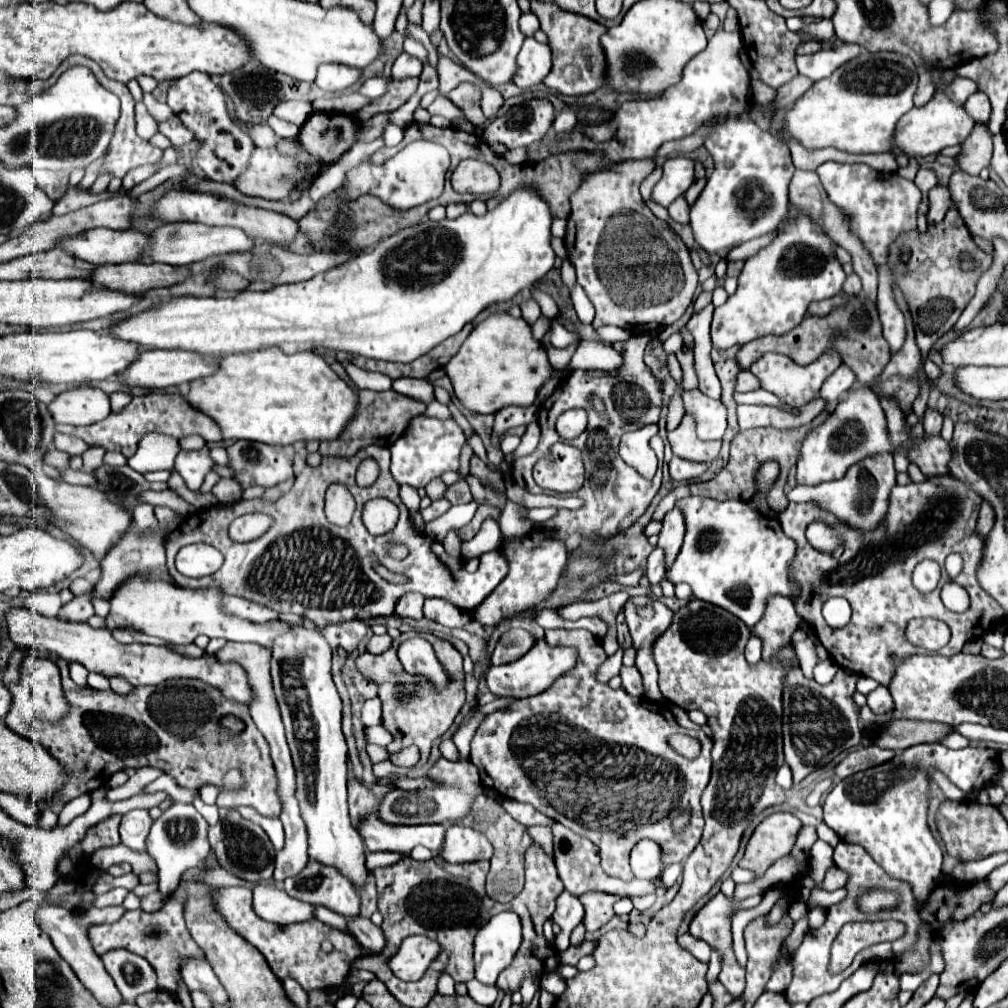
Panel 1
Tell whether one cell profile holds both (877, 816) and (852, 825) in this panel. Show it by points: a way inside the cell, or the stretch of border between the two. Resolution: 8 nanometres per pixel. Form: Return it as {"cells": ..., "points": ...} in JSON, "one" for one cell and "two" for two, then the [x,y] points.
{"cells":"one","points":[[868,828]]}

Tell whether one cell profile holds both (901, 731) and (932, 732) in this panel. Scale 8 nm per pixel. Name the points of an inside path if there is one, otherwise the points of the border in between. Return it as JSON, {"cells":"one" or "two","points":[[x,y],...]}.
{"cells":"one","points":[[916,734]]}

